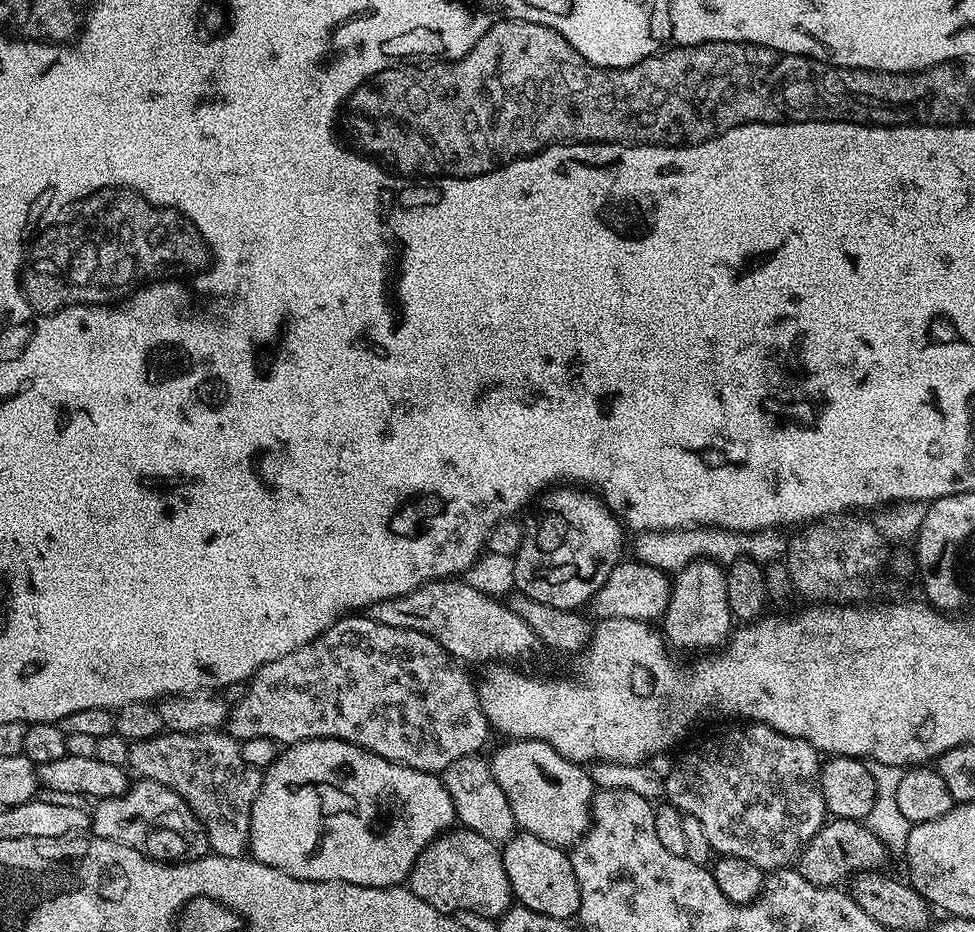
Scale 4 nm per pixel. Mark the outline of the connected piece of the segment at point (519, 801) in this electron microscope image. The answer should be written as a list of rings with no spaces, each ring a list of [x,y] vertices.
[[[515,740],[505,748],[497,750],[490,756],[494,782],[502,786],[502,794],[506,794],[506,802],[510,802],[510,810],[514,810],[517,829],[534,834],[546,842],[555,844],[565,850],[571,849],[576,841],[583,838],[592,822],[592,802],[594,799],[594,785],[587,767],[570,762],[541,740]]]

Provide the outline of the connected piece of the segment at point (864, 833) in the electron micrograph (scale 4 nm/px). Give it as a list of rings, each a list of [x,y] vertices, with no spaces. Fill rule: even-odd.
[[[829,819],[810,838],[810,842],[800,851],[798,871],[808,881],[819,888],[835,888],[843,885],[843,880],[859,873],[875,872],[883,869],[884,859],[890,853],[884,843],[872,832],[867,823],[858,820]]]

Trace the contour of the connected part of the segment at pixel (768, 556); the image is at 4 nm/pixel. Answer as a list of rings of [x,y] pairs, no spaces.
[[[685,528],[668,532],[642,532],[635,539],[633,555],[640,563],[667,572],[677,572],[692,560],[712,559],[727,566],[738,559],[752,559],[759,564],[777,563],[787,555],[787,539],[776,530],[735,532],[722,528]]]

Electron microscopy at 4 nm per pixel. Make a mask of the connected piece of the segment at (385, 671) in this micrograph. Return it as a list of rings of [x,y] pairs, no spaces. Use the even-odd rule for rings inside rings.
[[[349,614],[343,616],[334,626],[330,626],[318,638],[314,638],[306,646],[294,650],[290,654],[282,654],[282,658],[274,658],[274,662],[266,662],[247,681],[248,690],[246,698],[242,702],[231,705],[228,713],[226,731],[228,735],[238,741],[250,738],[270,738],[277,745],[287,746],[297,744],[303,740],[341,740],[350,742],[359,748],[365,748],[367,752],[378,754],[395,764],[401,764],[403,768],[413,768],[423,772],[443,773],[458,758],[477,755],[480,747],[488,740],[490,725],[486,714],[480,705],[480,694],[477,685],[460,668],[461,665],[438,643],[434,637],[422,634],[418,630],[402,630],[394,626],[382,626],[382,622],[372,620],[367,614]]]

